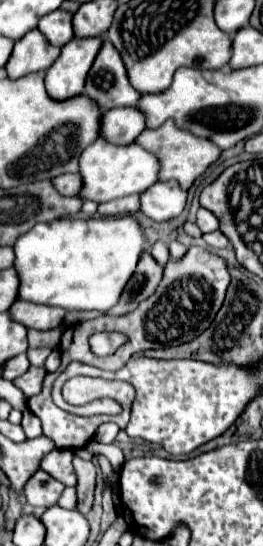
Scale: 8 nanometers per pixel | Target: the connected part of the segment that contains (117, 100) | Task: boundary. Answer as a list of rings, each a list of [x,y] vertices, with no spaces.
[[[104,40],[102,50],[88,72],[84,92],[98,100],[104,112],[118,106],[136,106],[142,96],[132,88],[124,70],[124,62],[110,40]]]

